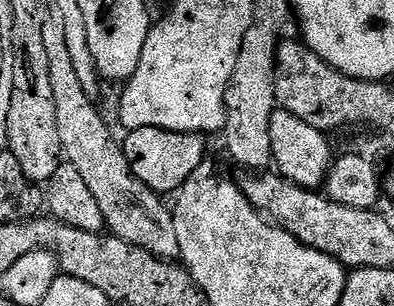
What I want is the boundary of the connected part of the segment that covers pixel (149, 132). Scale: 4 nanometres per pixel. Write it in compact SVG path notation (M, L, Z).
M133 128L126 135L127 137L122 137L121 147L125 158L129 162L129 170L141 182L145 182L145 186L149 186L154 192L160 194L178 193L183 183L193 174L193 170L197 170L197 166L201 166L209 156L207 144L203 141L206 139L197 132L170 132L160 128Z

